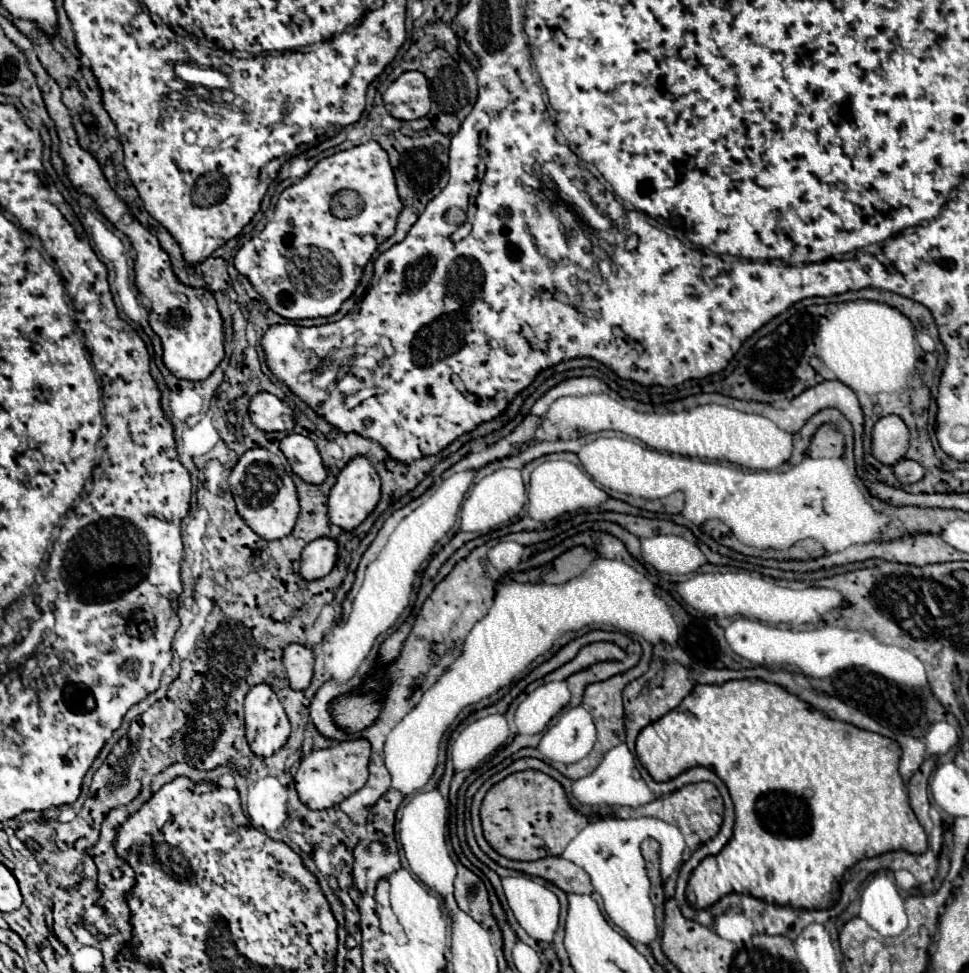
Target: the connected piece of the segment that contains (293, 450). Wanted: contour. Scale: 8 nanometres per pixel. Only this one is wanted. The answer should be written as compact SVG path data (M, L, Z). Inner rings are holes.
M287 434L281 440L281 450L287 456L293 472L301 476L309 484L321 484L325 482L327 470L321 460L321 454L315 446L315 442L301 434Z

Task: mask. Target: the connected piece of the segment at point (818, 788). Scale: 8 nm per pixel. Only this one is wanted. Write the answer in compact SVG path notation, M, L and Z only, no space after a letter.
M757 678L757 680L729 680L723 684L697 684L691 690L691 694L685 696L677 708L673 708L671 712L667 712L665 716L651 722L649 726L645 726L639 732L635 750L637 750L639 762L647 768L647 772L655 780L671 780L673 776L677 776L677 772L683 772L685 768L693 768L693 764L701 764L701 766L713 768L713 772L717 772L717 776L727 784L729 794L733 798L737 822L735 822L731 840L723 846L723 850L719 854L703 858L701 864L693 870L689 884L687 884L687 890L695 894L693 908L697 908L697 910L715 904L721 896L725 896L729 892L743 892L743 894L761 898L765 902L793 906L793 908L827 908L833 884L839 882L841 876L845 874L845 870L851 868L857 860L863 860L865 856L879 856L881 852L889 852L889 850L907 850L907 852L919 854L919 852L925 852L929 846L927 834L909 806L905 782L897 770L897 764L901 758L899 744L877 732L861 730L849 722L833 720L833 718L825 716L823 712L819 712L817 708L813 708L811 704L805 704L801 698L797 698L789 690L785 690L773 682L765 682L765 680Z

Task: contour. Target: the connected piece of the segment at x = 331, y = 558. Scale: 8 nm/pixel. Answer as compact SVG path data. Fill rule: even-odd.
M317 538L303 548L301 554L301 576L305 580L317 580L327 576L337 562L337 540Z

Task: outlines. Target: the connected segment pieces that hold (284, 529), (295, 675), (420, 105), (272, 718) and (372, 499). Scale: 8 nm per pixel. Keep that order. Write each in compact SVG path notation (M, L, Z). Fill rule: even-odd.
M251 448L239 458L231 472L229 488L235 498L237 512L261 538L275 540L291 534L299 516L297 488L281 466L271 464L269 452L265 448Z
M289 644L283 652L283 664L287 670L287 678L291 682L291 688L305 690L311 684L315 656L309 646Z
M421 72L401 74L383 94L385 108L396 119L419 120L429 114L429 84Z
M257 684L247 692L245 728L247 742L257 756L271 756L287 742L291 724L269 684Z
M355 456L345 464L341 474L337 476L337 484L333 486L329 494L329 520L331 524L343 528L343 530L353 530L357 528L377 506L381 498L381 480L377 470L373 468L371 460L367 456Z

